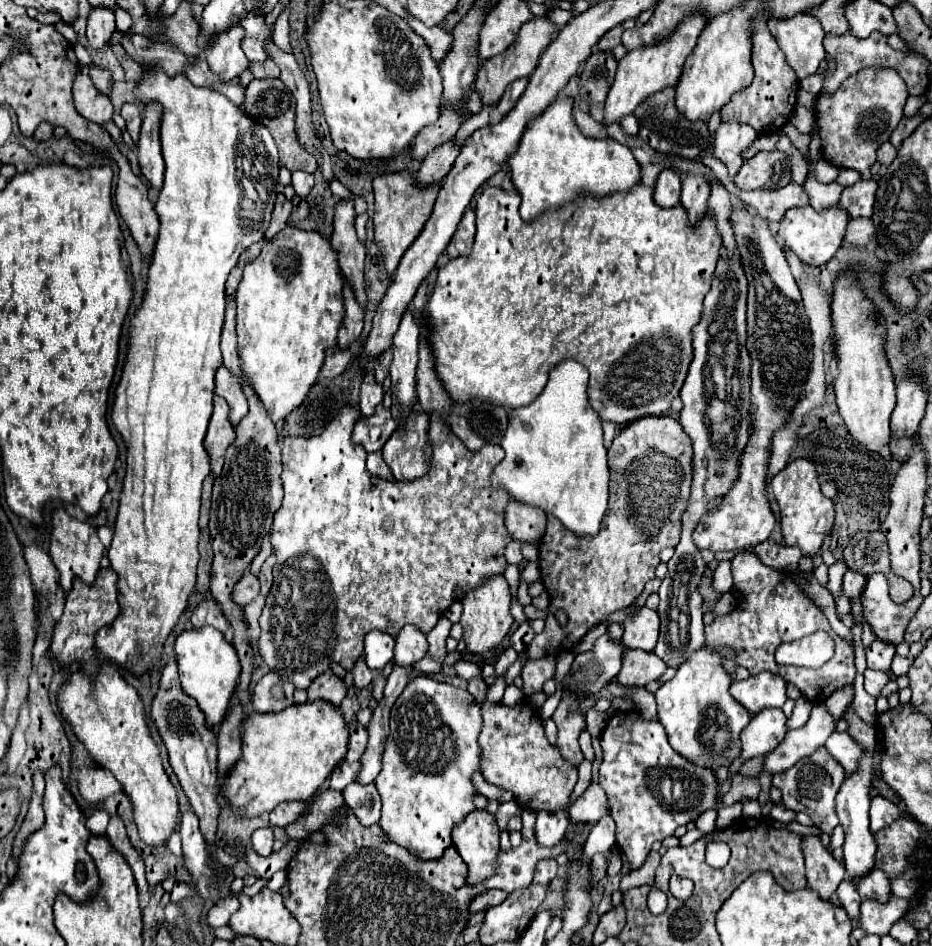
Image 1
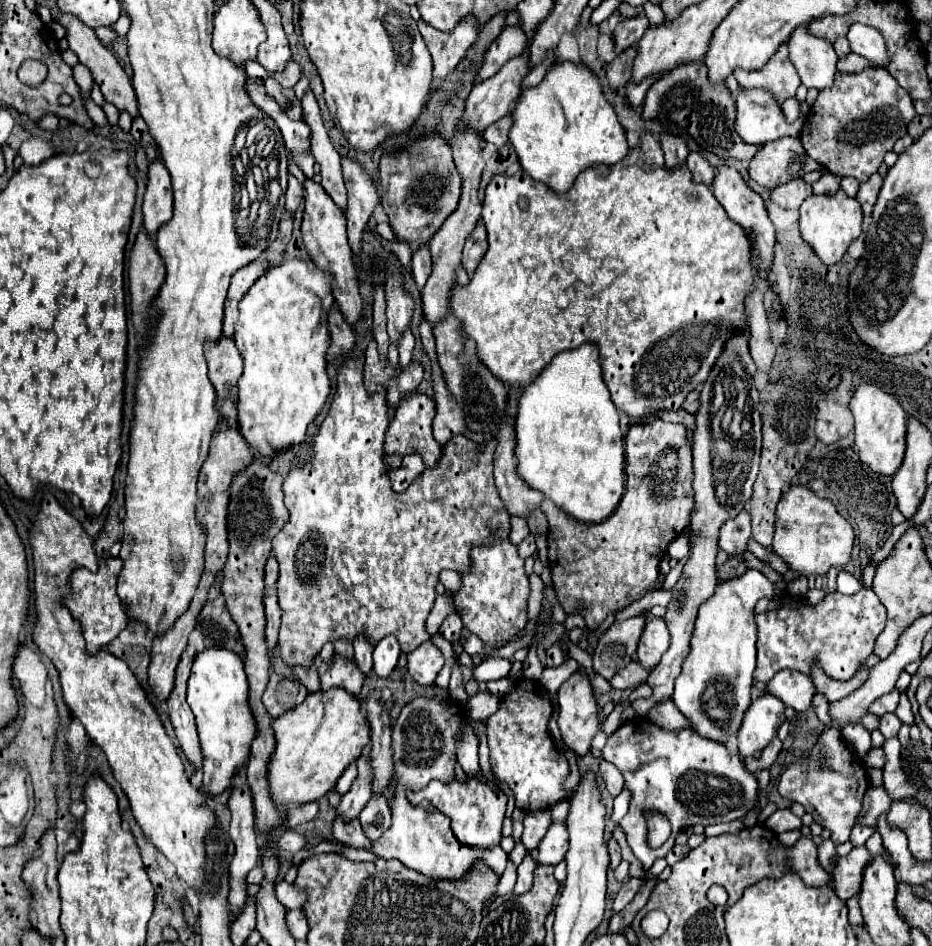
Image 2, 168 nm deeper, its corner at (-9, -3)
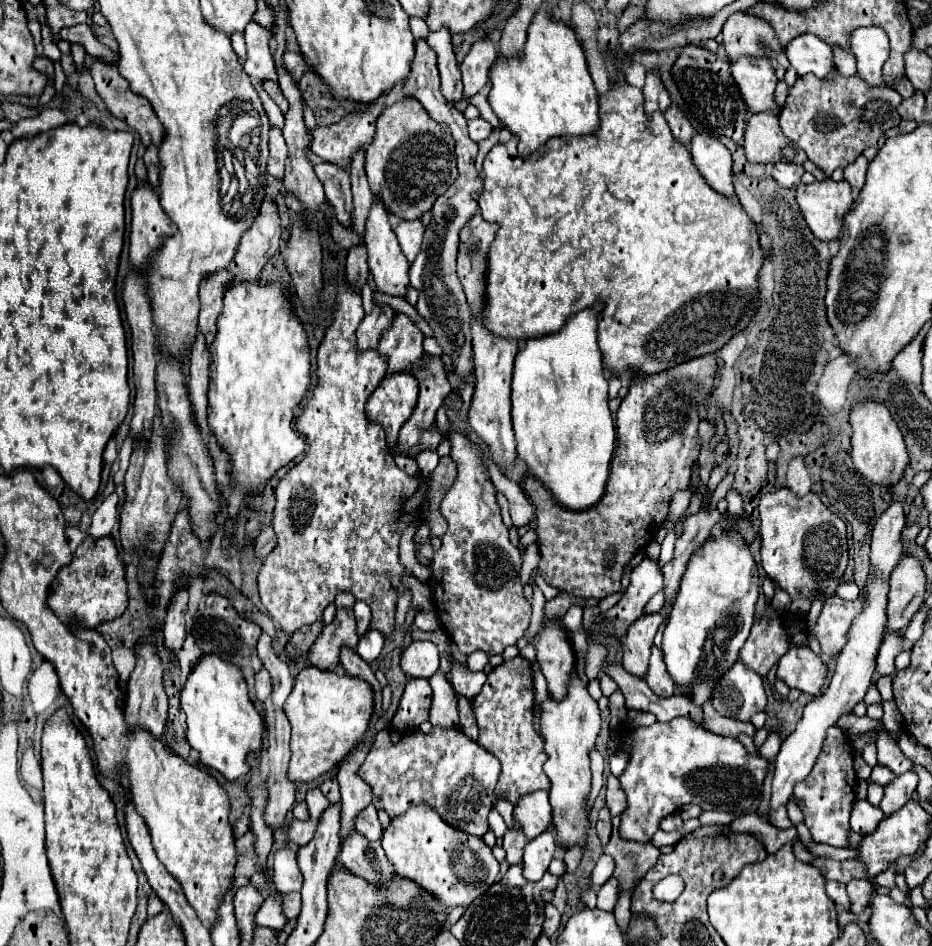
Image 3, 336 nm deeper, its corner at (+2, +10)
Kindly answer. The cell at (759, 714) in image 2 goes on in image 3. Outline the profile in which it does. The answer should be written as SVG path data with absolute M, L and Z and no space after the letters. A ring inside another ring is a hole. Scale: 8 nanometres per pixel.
M740 659L720 681L716 683L716 693L712 695L712 707L718 715L750 721L754 713L766 707L766 693L762 677L752 673Z

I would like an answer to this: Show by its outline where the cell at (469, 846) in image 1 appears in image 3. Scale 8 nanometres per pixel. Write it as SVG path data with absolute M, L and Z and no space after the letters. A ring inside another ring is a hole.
M432 727L430 733L414 731L402 735L398 743L392 743L390 731L382 729L358 775L372 787L372 805L390 817L404 815L412 805L424 803L436 809L448 825L484 837L488 831L488 813L496 799L494 787L500 775L500 761L476 741L468 739L460 727Z

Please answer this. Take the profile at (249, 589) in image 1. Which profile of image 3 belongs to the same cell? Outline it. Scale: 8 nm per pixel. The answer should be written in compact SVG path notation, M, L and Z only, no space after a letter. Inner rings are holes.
M268 525L268 527L264 527L264 529L260 531L260 535L258 535L258 539L256 539L256 549L254 549L254 551L256 551L256 557L264 561L264 557L266 557L274 547L276 547L276 535L274 535L272 525Z

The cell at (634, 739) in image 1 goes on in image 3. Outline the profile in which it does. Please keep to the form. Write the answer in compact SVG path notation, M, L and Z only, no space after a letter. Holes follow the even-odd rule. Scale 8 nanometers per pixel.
M686 717L638 727L624 741L608 743L610 755L618 749L630 753L630 761L618 777L628 797L628 809L620 815L620 837L638 843L650 841L658 823L688 803L694 803L704 811L750 811L758 801L758 787L762 793L764 777L768 773L768 761L758 753L746 751L738 739L710 733Z

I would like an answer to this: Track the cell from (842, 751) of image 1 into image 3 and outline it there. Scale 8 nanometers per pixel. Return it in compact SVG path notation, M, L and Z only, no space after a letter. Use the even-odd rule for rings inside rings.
M882 731L878 735L878 765L882 767L888 767L894 775L900 775L900 773L906 773L906 771L912 771L914 767L914 761L904 757L904 753L900 751L900 747L888 739L888 735Z

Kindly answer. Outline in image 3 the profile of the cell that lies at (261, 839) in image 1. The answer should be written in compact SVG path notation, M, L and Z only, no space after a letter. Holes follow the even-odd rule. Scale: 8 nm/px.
M292 819L288 835L290 835L290 839L296 841L298 845L306 845L306 843L310 843L310 839L314 837L316 825L318 825L318 821L314 821L314 819L310 819L310 821L298 821L298 819Z

